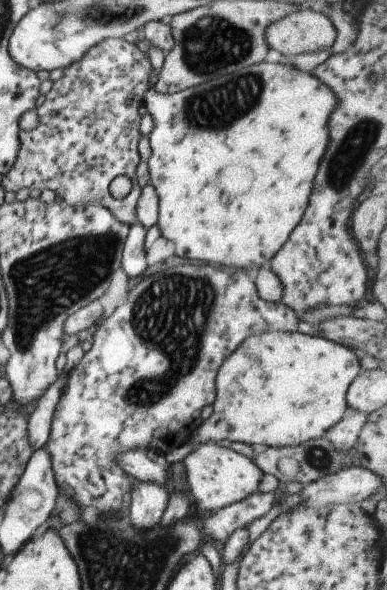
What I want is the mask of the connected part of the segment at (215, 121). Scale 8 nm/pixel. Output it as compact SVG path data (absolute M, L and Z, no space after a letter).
M282 62L258 63L246 69L240 69L232 75L218 76L212 81L206 81L202 85L189 87L178 93L158 93L152 85L144 95L143 105L154 117L154 129L149 135L150 159L149 183L154 186L159 197L158 229L162 237L172 241L176 245L175 253L178 257L202 261L208 265L222 265L222 267L236 267L236 269L260 269L262 265L270 263L272 257L278 253L278 249L288 241L290 231L300 223L304 209L308 207L308 197L312 191L312 181L318 171L320 159L324 155L324 149L328 145L328 129L326 123L330 121L328 115L336 109L336 95L330 87L320 85L316 77L310 77L308 71L298 71L291 64Z

